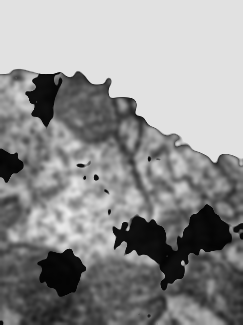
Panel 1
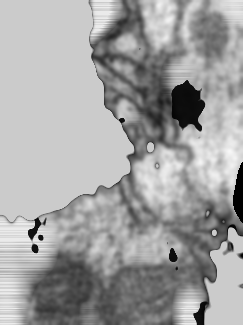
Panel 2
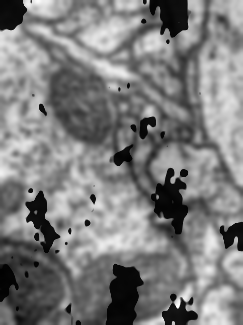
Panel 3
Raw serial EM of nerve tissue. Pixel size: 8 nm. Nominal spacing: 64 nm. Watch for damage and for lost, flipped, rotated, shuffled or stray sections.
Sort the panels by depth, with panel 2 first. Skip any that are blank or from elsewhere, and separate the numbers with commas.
2, 3, 1

